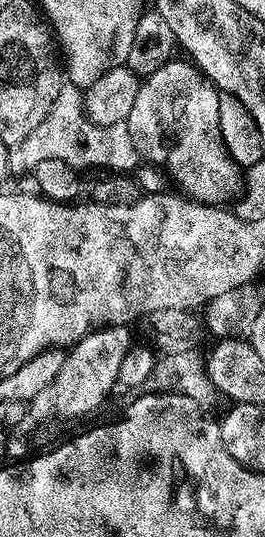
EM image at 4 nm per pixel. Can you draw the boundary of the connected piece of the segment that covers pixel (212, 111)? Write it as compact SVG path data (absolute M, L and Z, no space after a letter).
M180 58L170 59L168 63L155 69L155 73L141 79L141 88L135 97L135 105L129 114L127 126L133 138L133 144L137 147L138 156L164 169L168 174L170 171L174 181L177 182L176 190L184 198L195 203L221 205L226 202L224 199L231 198L232 200L234 198L235 188L239 183L239 168L221 141L221 130L219 129L221 95L217 88L193 66L192 62Z

